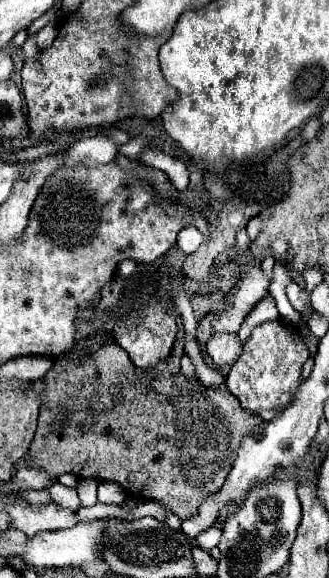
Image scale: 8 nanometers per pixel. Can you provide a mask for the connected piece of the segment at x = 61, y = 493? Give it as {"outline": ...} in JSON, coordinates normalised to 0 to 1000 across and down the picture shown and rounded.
{"outline":[[[161,834],[143,848],[155,851],[155,862],[161,862],[161,869],[173,875],[210,879],[210,882],[240,882],[246,869],[240,869],[240,858],[234,858],[234,848],[228,844],[198,844],[191,837]]]}

